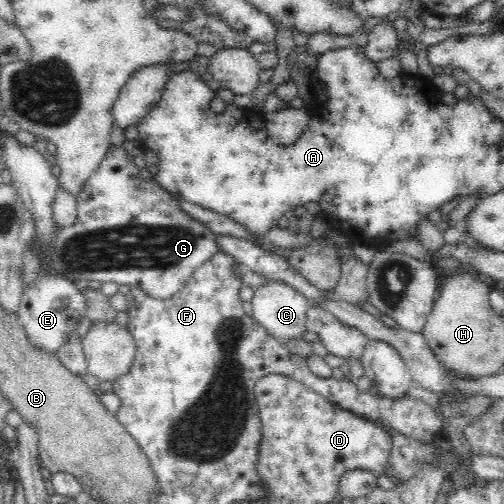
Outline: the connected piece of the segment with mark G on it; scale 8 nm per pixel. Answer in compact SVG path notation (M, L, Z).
M111 144L98 168L88 177L81 193L77 196L77 219L69 227L59 227L54 240L45 252L48 271L62 275L72 282L85 284L96 280L116 282L120 285L138 287L149 298L168 300L178 294L194 271L210 256L219 252L214 243L214 233L184 213L178 200L154 180L144 180L133 166L133 154L125 144Z

